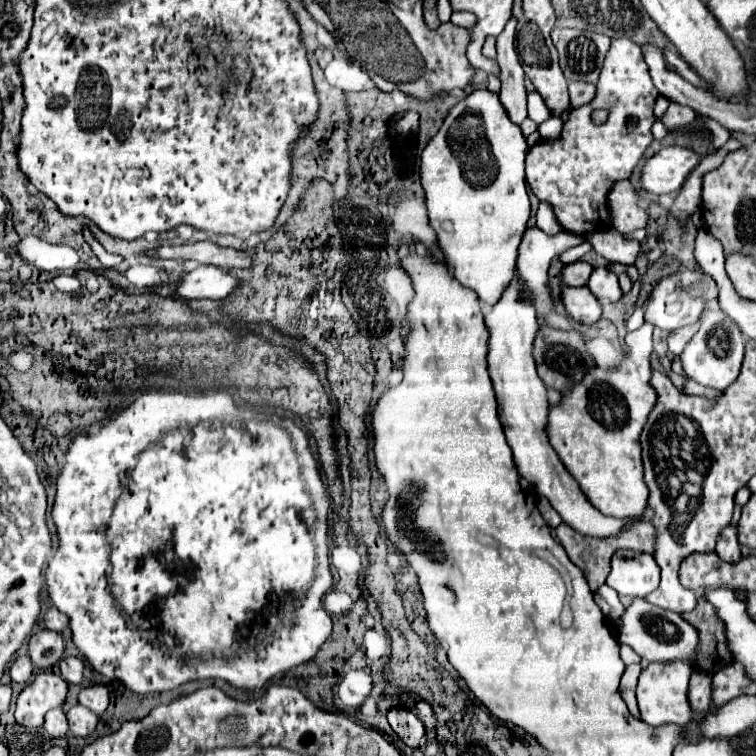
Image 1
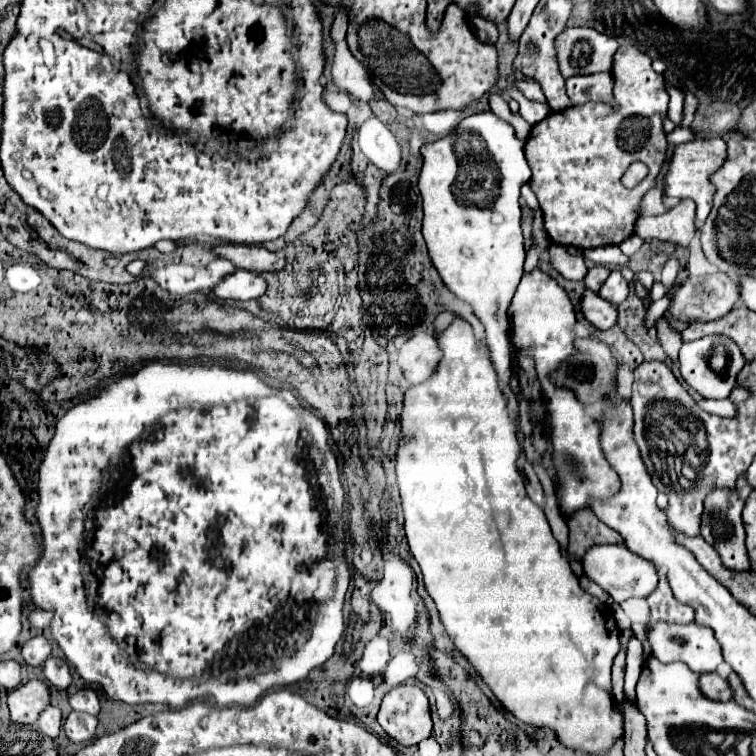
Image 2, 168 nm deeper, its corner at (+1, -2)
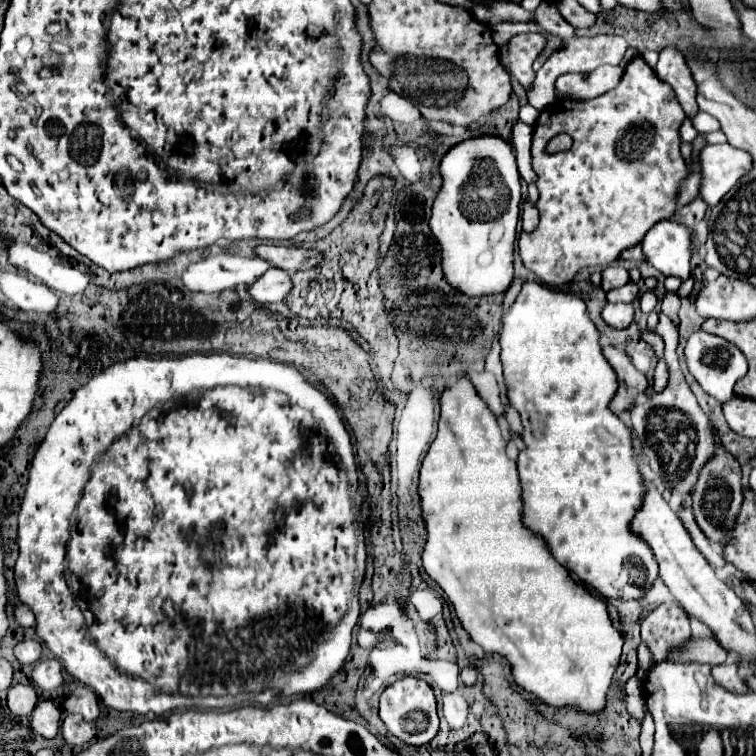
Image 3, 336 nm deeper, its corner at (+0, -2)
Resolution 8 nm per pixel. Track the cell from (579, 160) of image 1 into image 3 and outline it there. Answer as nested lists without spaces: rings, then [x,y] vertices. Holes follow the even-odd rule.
[[[638,56],[634,58],[620,84],[594,100],[558,100],[540,112],[532,134],[532,160],[538,176],[540,224],[532,232],[522,232],[518,254],[524,266],[550,286],[562,286],[588,266],[608,266],[620,258],[622,250],[640,244],[646,232],[660,220],[674,214],[680,182],[688,176],[686,162],[680,154],[680,126],[686,114],[676,100],[674,90],[662,82],[656,72]],[[560,132],[568,132],[574,140],[572,148],[558,154],[544,154],[548,140]]]

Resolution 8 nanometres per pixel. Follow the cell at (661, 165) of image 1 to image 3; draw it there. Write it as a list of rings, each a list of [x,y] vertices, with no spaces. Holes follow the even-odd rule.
[[[730,144],[706,146],[700,154],[700,198],[706,200],[708,206],[716,206],[738,182],[738,178],[750,172],[750,166],[752,158],[744,150],[738,150]]]

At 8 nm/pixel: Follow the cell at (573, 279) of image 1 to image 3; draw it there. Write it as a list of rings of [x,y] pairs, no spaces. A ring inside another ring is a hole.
[[[616,264],[616,266],[608,266],[608,268],[604,268],[604,272],[602,272],[602,290],[612,290],[612,288],[616,288],[616,286],[624,286],[624,284],[628,284],[630,282],[630,274],[628,274],[628,270],[624,268],[624,266],[620,266],[620,264]]]

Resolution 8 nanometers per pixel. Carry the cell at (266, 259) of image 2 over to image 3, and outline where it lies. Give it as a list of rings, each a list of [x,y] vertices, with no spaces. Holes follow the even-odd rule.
[[[266,244],[266,246],[258,246],[256,254],[264,260],[268,260],[272,266],[282,268],[286,272],[298,272],[298,270],[308,270],[314,268],[320,260],[320,254],[316,250],[302,250],[296,246],[274,246],[274,244]]]

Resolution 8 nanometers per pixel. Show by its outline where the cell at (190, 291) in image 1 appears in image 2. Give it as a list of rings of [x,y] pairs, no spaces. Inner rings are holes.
[[[237,268],[233,274],[229,274],[229,278],[221,278],[221,284],[217,284],[211,294],[221,300],[251,300],[259,298],[265,288],[267,284],[261,276]]]

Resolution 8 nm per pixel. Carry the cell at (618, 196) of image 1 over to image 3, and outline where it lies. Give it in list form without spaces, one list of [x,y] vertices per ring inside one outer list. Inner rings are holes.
[[[688,174],[688,178],[684,180],[684,184],[680,186],[680,198],[678,198],[678,204],[680,204],[680,206],[690,204],[690,202],[698,196],[700,180],[702,180],[702,178],[700,178],[698,174]]]

